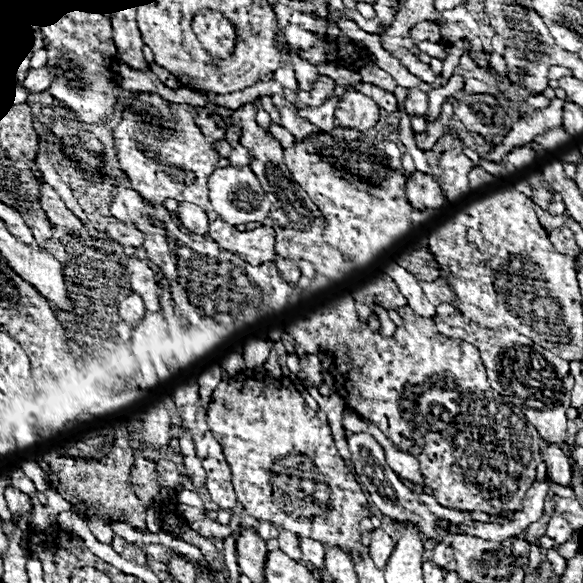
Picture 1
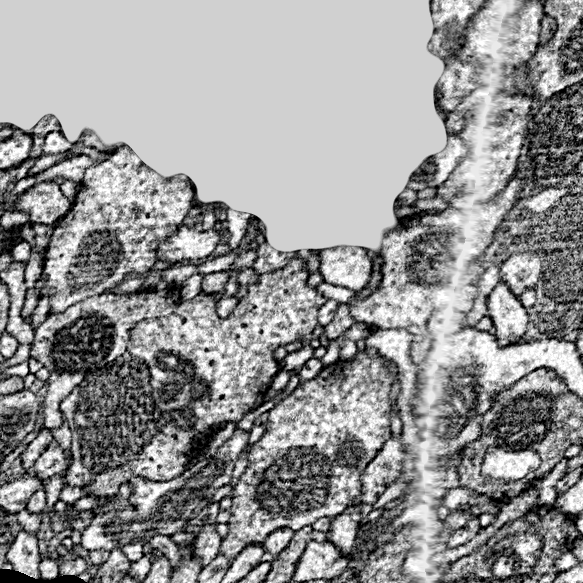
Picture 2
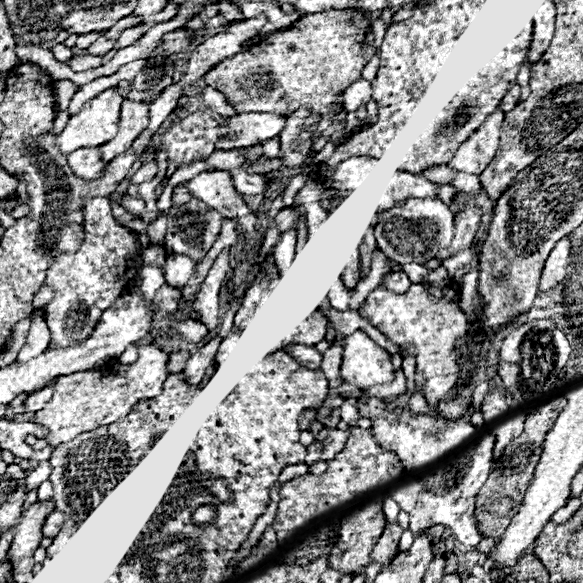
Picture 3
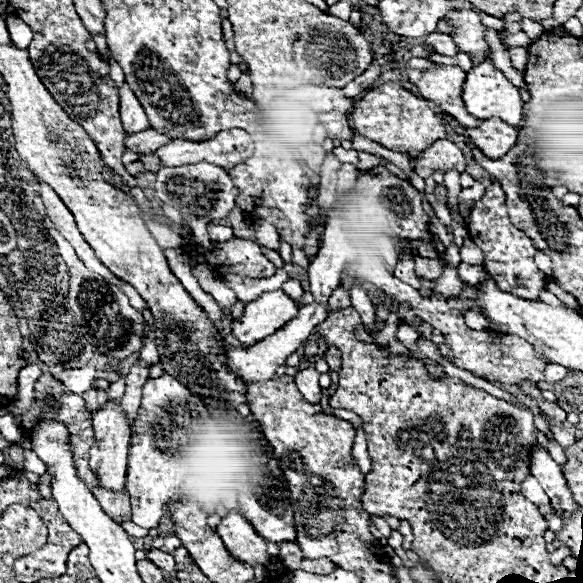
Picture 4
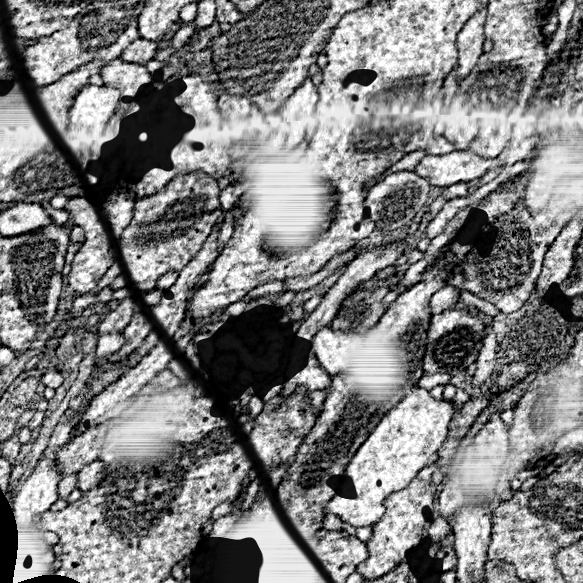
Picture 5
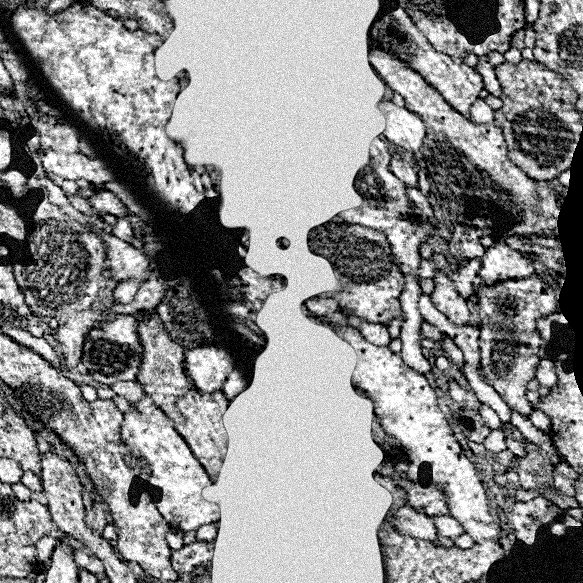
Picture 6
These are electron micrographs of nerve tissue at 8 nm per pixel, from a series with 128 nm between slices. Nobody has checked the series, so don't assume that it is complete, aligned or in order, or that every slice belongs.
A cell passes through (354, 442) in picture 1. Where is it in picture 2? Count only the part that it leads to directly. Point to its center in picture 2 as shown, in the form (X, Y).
(154, 508)

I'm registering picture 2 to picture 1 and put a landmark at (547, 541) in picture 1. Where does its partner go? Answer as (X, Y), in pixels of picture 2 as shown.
(52, 504)

